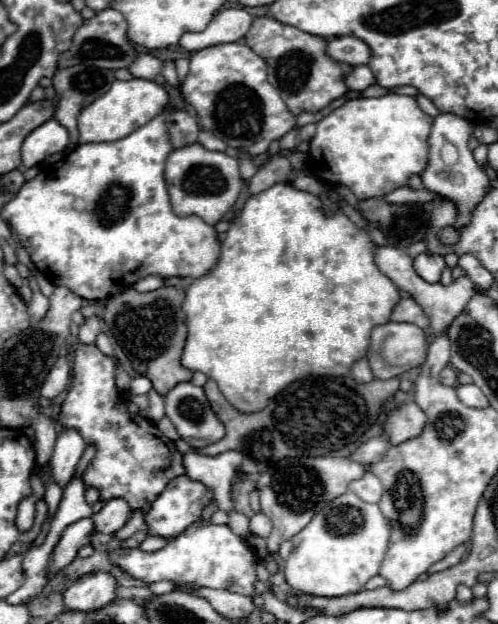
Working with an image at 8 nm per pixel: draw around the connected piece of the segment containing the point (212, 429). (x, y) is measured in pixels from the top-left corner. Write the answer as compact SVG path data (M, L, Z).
M186 382L186 388L180 390L180 392L168 392L164 396L164 400L166 400L166 416L176 426L180 438L186 440L190 446L206 448L206 446L218 442L224 436L224 424L212 412L212 408L210 408L210 404L206 400L204 390L194 386L192 382Z

